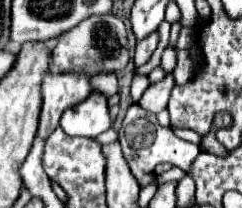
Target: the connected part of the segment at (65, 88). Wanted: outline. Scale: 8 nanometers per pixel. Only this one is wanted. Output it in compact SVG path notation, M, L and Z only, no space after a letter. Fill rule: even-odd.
M46 75L42 83L42 113L38 135L46 139L58 127L60 115L90 95L90 75Z

